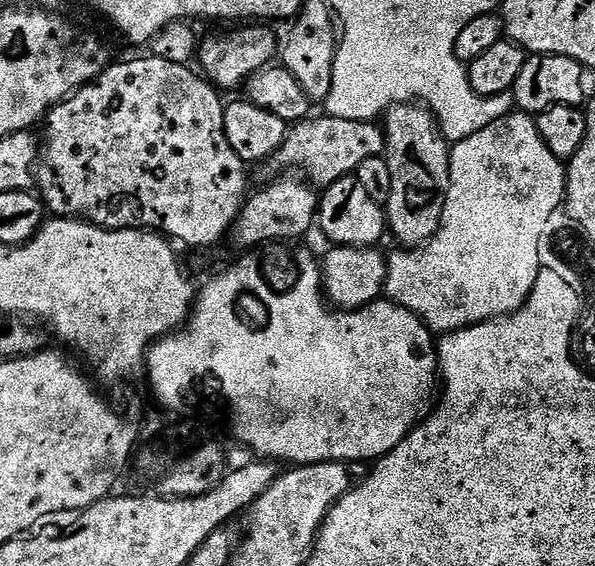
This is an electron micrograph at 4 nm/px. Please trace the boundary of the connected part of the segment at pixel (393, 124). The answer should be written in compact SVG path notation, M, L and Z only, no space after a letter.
M422 104L391 106L384 115L384 133L386 135L384 157L392 172L392 196L384 208L389 233L398 237L399 247L424 246L440 228L440 220L444 216L446 190L450 186L451 143L442 135L442 129L434 113Z

